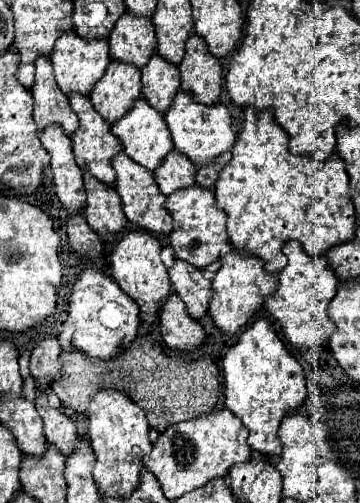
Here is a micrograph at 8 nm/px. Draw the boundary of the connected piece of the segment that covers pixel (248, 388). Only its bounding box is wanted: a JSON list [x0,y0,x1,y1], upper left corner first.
[224,318,306,456]

